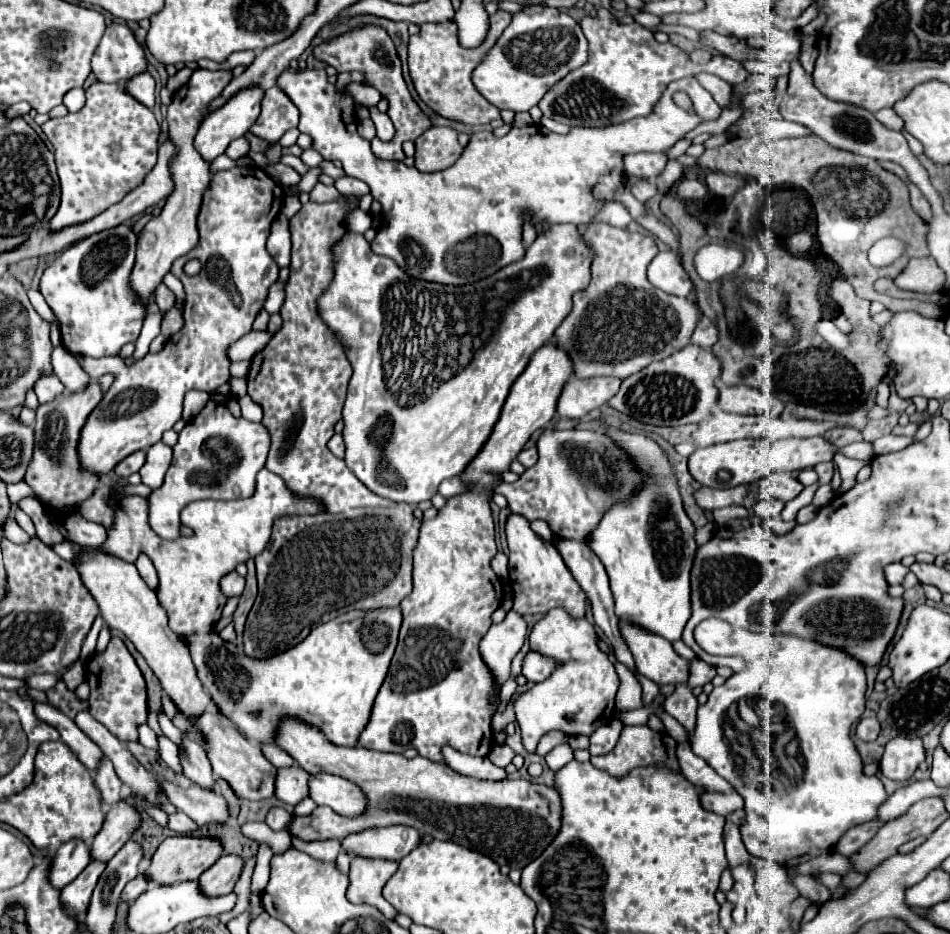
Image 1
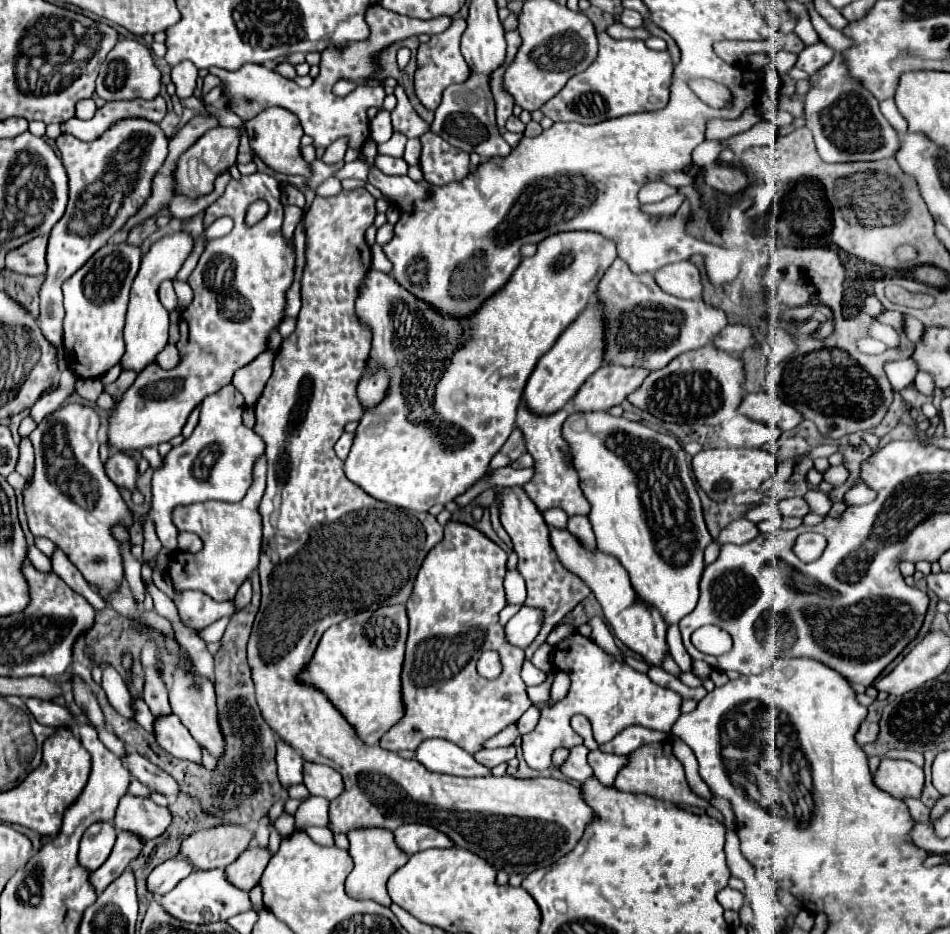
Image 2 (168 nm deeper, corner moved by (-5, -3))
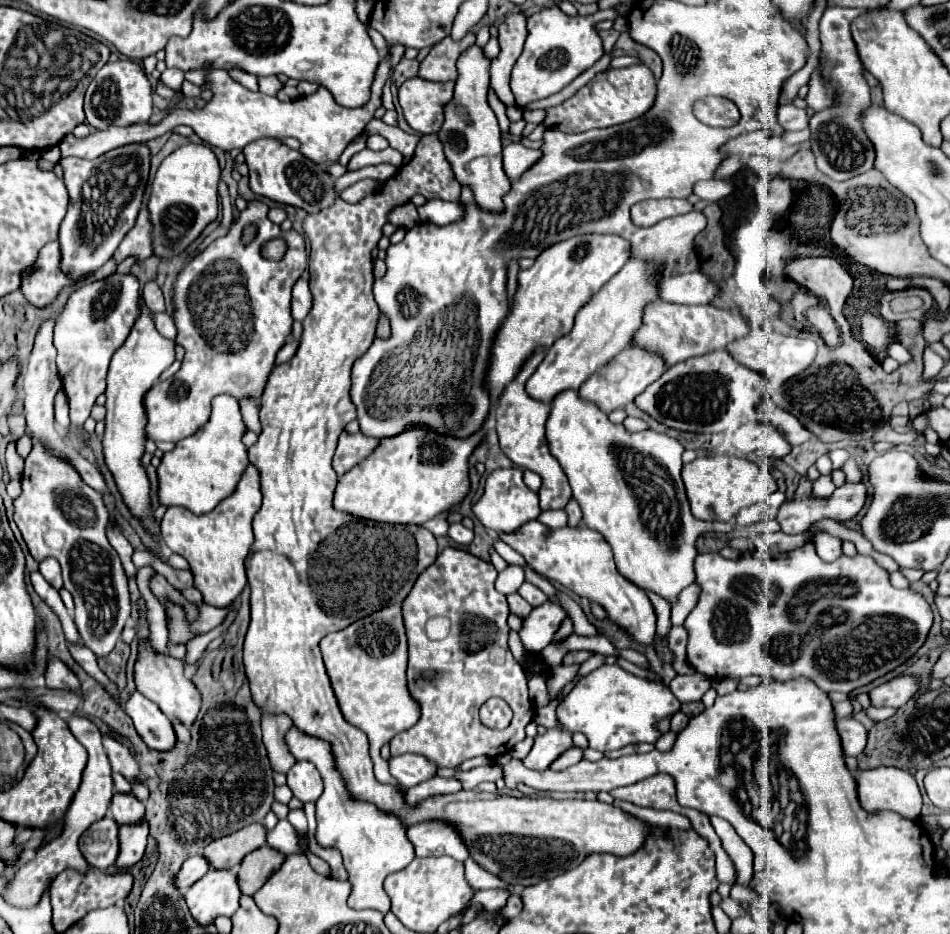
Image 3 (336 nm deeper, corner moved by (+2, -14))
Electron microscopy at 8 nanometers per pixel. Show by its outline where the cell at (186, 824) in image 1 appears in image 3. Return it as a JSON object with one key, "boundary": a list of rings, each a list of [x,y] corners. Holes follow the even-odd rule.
{"boundary":[[[115,794],[111,800],[111,818],[123,824],[139,824],[145,820],[145,806],[133,794]]]}

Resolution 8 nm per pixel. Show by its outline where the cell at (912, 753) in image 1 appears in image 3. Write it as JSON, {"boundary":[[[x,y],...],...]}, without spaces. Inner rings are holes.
{"boundary":[[[879,766],[857,778],[859,802],[865,810],[891,810],[917,820],[921,816],[921,792],[909,770]]]}

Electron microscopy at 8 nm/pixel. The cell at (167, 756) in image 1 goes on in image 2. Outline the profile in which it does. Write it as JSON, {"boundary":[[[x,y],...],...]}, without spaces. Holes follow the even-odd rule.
{"boundary":[[[134,697],[132,699],[132,709],[134,709],[134,719],[146,729],[152,733],[152,721],[154,721],[154,715],[150,713],[148,705],[140,699],[140,697]]]}

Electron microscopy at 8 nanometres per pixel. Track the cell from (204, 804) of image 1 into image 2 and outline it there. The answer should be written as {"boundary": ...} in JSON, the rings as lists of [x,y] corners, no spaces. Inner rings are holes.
{"boundary":[[[126,753],[124,761],[128,763],[128,771],[132,773],[132,777],[136,777],[148,789],[158,791],[170,799],[178,795],[178,783],[168,773],[158,769],[152,761],[148,761],[146,757],[138,753]]]}

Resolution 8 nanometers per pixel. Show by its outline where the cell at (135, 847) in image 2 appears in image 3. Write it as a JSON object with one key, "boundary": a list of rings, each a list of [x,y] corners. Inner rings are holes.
{"boundary":[[[147,822],[137,826],[119,826],[119,856],[117,868],[131,868],[143,858],[147,846]]]}

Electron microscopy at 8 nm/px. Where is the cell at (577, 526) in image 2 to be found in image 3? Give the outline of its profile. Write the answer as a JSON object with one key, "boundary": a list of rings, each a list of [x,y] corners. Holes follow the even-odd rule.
{"boundary":[[[571,500],[567,506],[565,506],[565,512],[567,512],[567,516],[569,516],[569,520],[567,520],[567,526],[579,526],[581,524],[581,508],[579,508],[579,504],[575,502],[575,500]]]}

